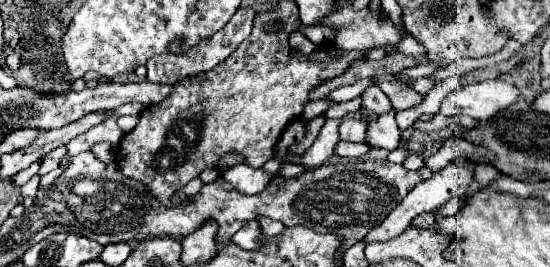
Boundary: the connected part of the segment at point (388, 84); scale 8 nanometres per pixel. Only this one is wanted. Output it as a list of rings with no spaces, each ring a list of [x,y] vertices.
[[[383,75],[383,77],[375,77],[377,85],[387,93],[387,97],[391,99],[395,111],[403,111],[403,109],[411,109],[419,103],[423,103],[423,95],[417,93],[415,89],[401,85],[393,75]]]

